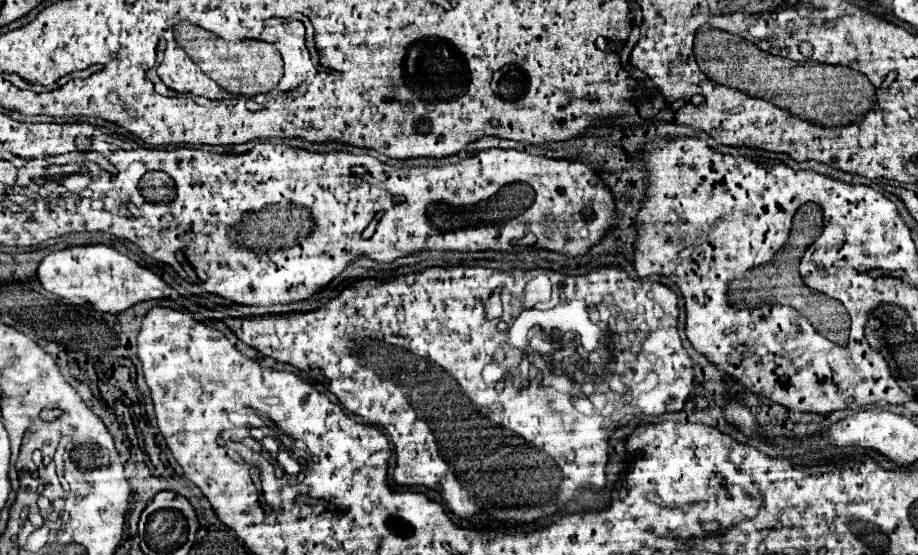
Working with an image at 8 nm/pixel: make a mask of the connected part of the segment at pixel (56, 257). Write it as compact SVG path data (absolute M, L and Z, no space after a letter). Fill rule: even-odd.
M104 244L72 246L66 250L48 254L38 268L40 284L48 292L60 298L66 298L70 304L78 304L78 306L92 304L94 310L110 312L110 314L120 314L138 302L178 296L177 291L154 272L142 268L128 256L116 252L114 248L112 252L104 252L102 246Z

